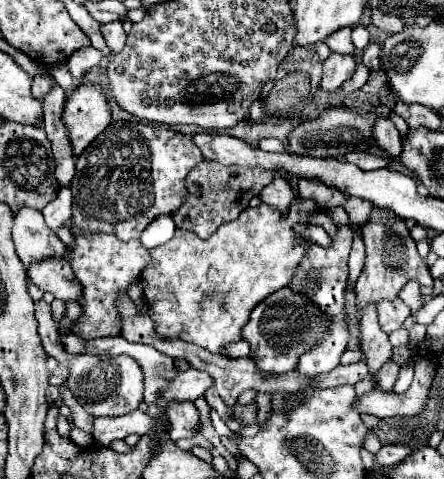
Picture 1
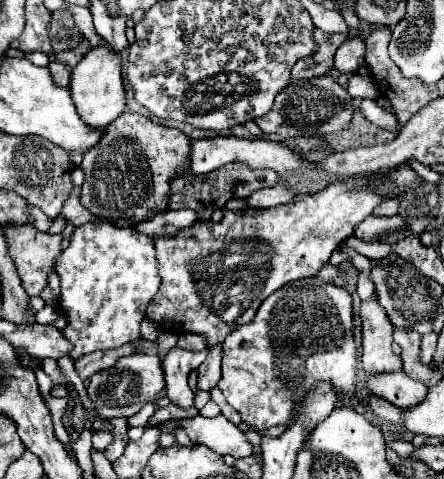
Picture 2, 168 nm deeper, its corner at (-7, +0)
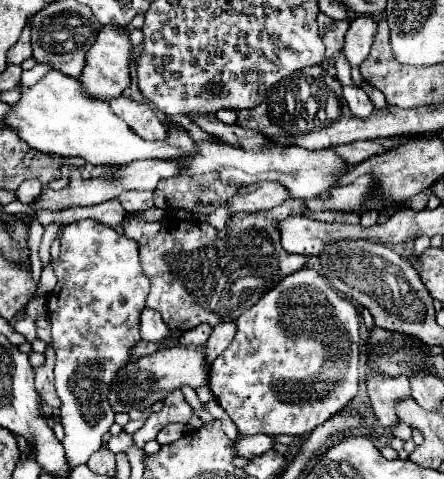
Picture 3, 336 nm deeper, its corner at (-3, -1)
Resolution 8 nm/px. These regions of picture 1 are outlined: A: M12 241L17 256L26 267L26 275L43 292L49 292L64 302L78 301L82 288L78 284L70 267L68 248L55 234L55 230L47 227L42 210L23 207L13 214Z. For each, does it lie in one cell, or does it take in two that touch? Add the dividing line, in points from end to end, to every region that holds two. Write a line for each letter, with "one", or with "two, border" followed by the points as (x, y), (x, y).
A: two, border (66, 258), (45, 257), (40, 261), (31, 263), (26, 268)

